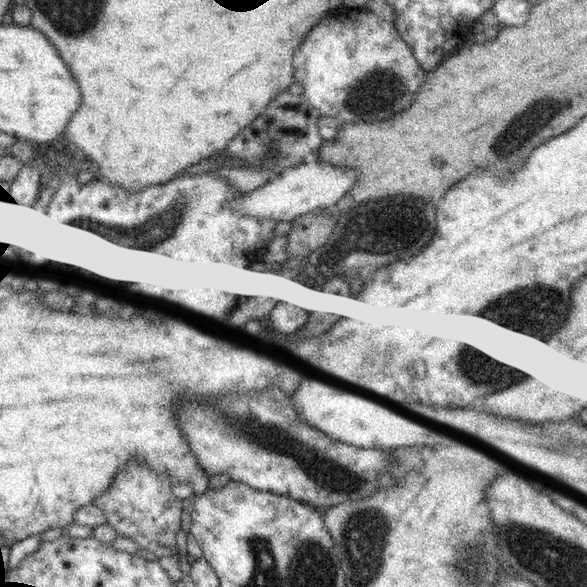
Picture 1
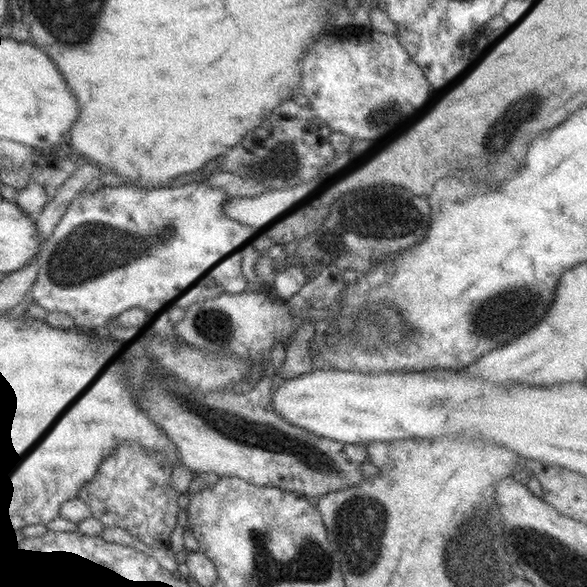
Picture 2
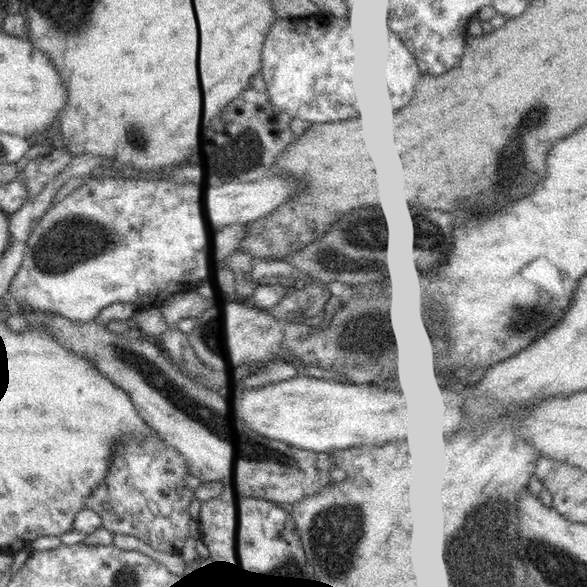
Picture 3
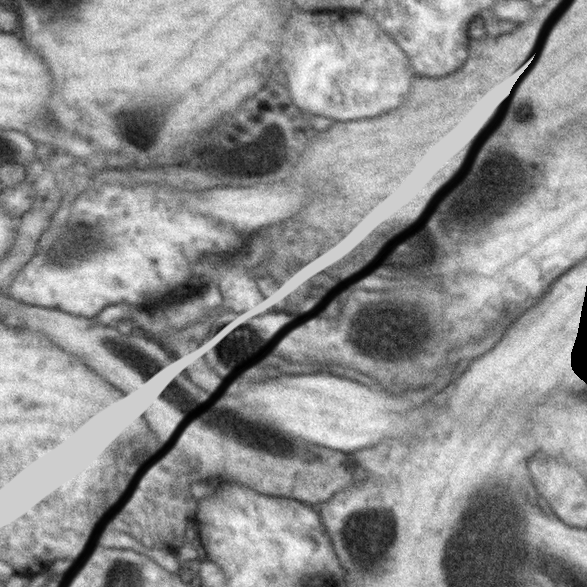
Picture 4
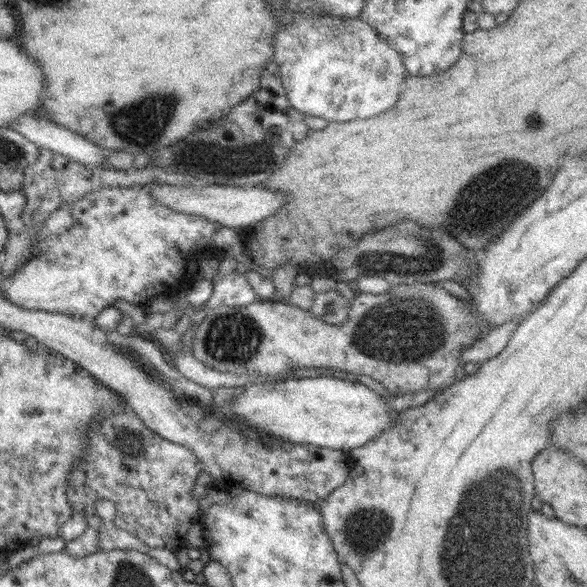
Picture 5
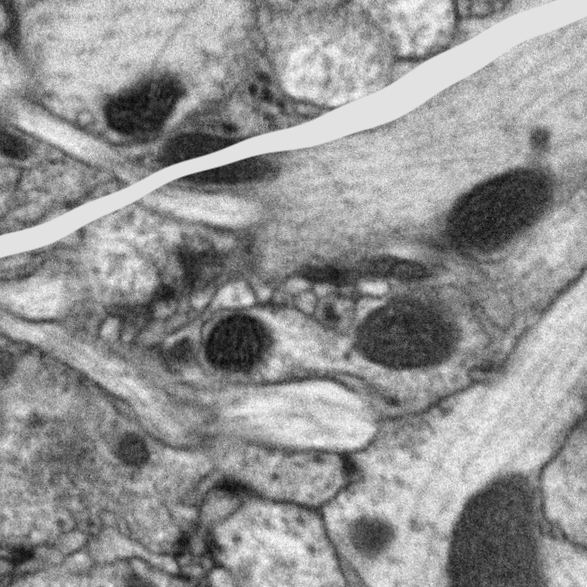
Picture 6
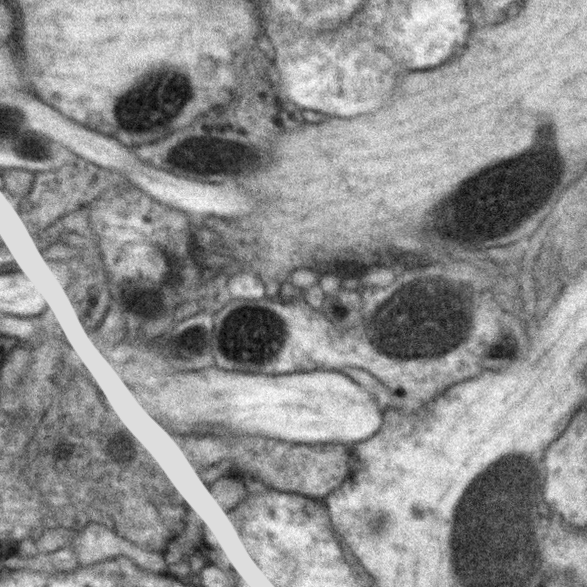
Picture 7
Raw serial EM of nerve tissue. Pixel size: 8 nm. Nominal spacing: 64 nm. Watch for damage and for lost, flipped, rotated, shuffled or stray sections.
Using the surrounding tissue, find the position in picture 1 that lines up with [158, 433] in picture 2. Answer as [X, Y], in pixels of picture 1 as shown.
[167, 435]

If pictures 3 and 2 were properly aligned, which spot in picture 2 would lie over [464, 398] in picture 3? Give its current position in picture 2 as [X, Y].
[445, 392]

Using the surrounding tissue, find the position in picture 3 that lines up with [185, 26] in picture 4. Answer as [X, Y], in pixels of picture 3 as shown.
[184, 28]

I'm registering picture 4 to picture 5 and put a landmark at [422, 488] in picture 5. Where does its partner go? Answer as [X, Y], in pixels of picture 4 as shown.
[423, 491]

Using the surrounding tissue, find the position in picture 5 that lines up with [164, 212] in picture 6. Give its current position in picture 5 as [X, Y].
[162, 206]

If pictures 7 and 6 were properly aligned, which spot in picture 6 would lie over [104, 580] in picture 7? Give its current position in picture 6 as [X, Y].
[118, 583]

